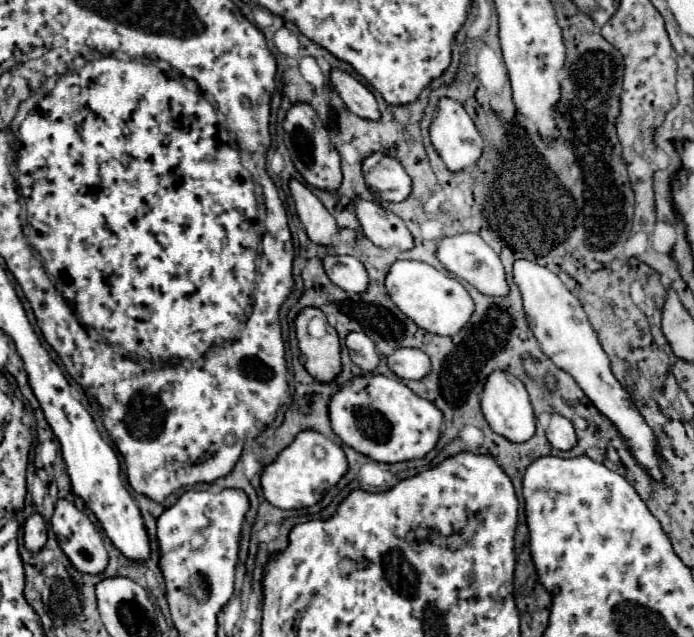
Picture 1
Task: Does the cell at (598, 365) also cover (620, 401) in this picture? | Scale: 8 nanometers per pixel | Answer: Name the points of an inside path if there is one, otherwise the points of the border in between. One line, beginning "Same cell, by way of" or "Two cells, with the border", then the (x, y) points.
Same cell, by way of (591, 378)

